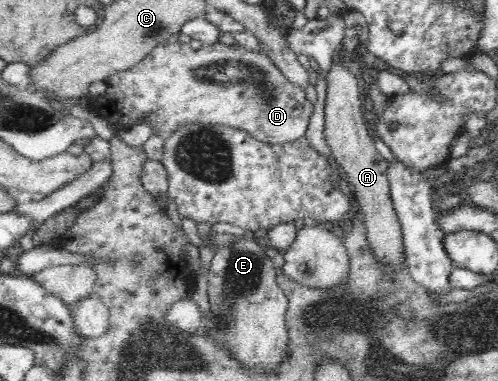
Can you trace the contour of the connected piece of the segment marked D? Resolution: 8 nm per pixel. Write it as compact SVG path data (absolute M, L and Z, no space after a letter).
M176 41L172 44L159 44L155 49L152 49L140 62L130 66L126 70L111 74L106 80L106 106L104 106L104 114L100 114L102 119L107 120L112 124L115 131L124 130L136 124L147 124L152 128L152 134L161 136L165 140L182 125L188 123L206 123L210 125L230 125L232 128L240 129L246 133L250 133L254 139L262 141L262 143L278 144L285 143L286 141L298 140L301 136L306 134L308 128L308 121L314 111L312 104L306 99L306 94L302 87L298 87L290 80L286 79L284 73L272 62L268 55L260 54L258 52L247 50L244 46L240 45L237 41L235 44L224 44L216 42L207 46L202 46L197 50L190 47L190 43L180 43Z

